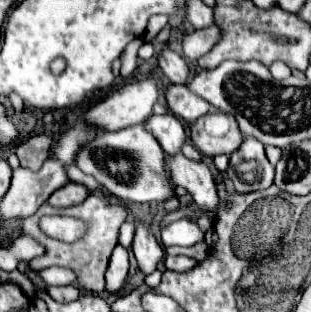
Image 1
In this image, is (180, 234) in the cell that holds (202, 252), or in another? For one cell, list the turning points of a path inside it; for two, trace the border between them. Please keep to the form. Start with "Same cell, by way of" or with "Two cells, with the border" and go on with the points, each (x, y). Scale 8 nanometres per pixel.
Two cells, with the border (164, 248), (176, 245), (182, 247), (190, 247), (204, 240)

